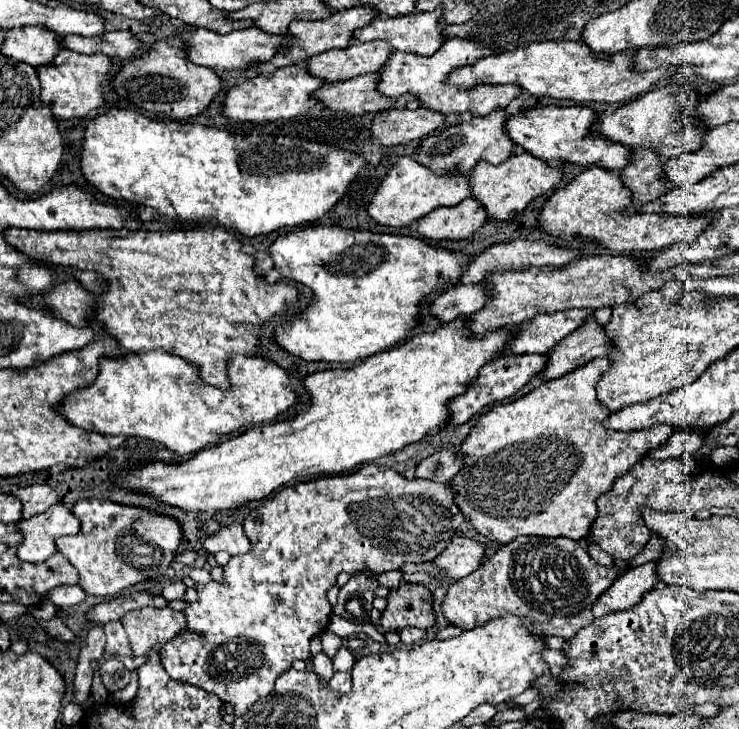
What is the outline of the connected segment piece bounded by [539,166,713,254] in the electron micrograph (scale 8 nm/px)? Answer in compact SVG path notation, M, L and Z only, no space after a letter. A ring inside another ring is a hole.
M589 168L579 174L565 188L559 188L549 202L543 206L539 224L545 232L555 236L583 236L597 240L601 246L619 252L643 252L643 250L661 250L677 242L691 242L711 224L711 216L663 216L663 214L623 214L631 204L631 192L619 184L615 170Z

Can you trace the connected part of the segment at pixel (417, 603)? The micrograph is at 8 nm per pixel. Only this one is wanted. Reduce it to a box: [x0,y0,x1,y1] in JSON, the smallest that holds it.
[377,582,435,634]

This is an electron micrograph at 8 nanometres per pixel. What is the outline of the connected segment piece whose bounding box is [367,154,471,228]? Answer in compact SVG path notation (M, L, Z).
M411 154L403 156L389 176L381 182L375 198L369 204L369 216L375 218L379 224L393 226L393 228L403 228L409 226L411 222L419 220L421 216L429 214L431 210L439 206L455 206L461 200L471 196L471 188L467 188L467 176L439 176L435 172L427 172L423 164L419 164Z

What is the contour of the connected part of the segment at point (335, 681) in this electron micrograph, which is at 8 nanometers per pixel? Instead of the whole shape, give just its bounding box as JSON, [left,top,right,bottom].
[329,672,351,692]

